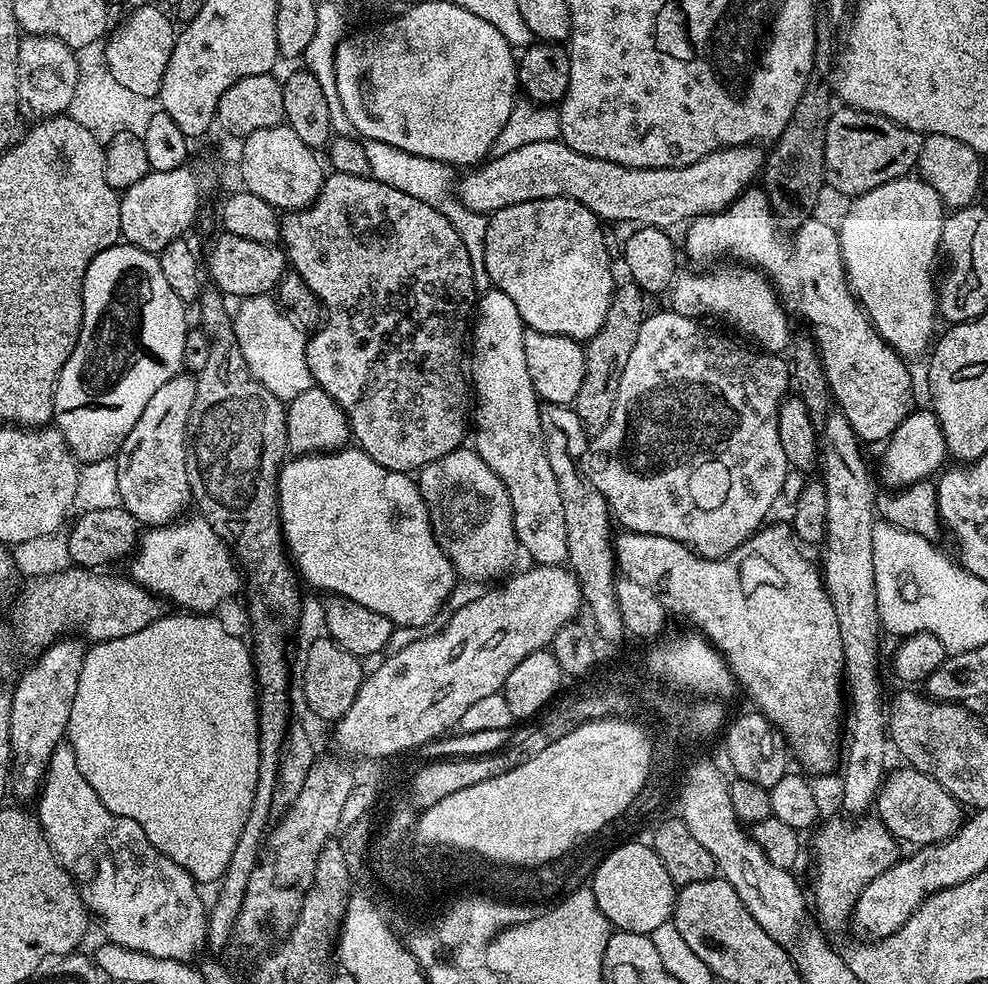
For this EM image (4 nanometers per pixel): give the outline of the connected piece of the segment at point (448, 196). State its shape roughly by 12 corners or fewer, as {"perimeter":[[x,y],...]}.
{"perimeter":[[364,140],[372,179],[434,206],[458,230],[477,293],[492,287],[488,216],[452,191],[453,165]]}

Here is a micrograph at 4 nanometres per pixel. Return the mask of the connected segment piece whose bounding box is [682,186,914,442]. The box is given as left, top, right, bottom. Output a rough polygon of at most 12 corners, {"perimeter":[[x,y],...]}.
{"perimeter":[[764,190],[697,216],[700,266],[755,266],[808,320],[861,441],[914,410],[905,357],[848,284],[839,231],[791,234]]}

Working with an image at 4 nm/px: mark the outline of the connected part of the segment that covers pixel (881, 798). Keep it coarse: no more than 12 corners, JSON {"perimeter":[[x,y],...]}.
{"perimeter":[[889,771],[875,815],[897,841],[941,844],[960,803],[930,774]]}

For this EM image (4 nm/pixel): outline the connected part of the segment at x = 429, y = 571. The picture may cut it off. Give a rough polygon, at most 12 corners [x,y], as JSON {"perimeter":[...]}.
{"perimeter":[[359,447],[289,459],[299,579],[402,628],[458,583],[419,483]]}

